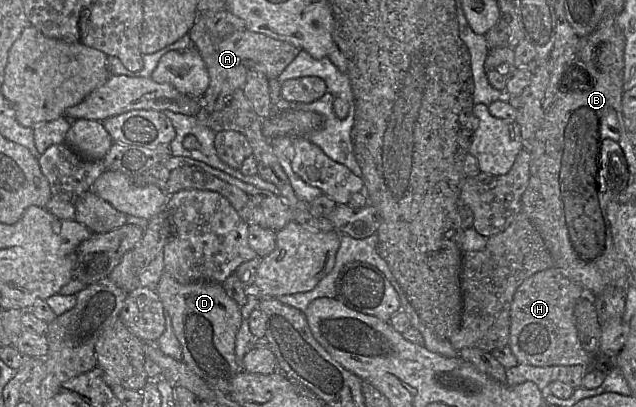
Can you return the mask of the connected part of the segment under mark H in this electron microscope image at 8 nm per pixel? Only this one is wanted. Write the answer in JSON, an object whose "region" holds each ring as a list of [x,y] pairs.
{"region":[[[555,268],[546,269],[540,272],[535,273],[531,277],[527,278],[516,290],[510,308],[510,328],[509,328],[509,342],[508,345],[503,347],[509,348],[510,352],[515,356],[518,363],[522,364],[522,366],[527,366],[529,368],[537,368],[537,369],[549,369],[552,367],[558,366],[575,366],[575,365],[587,365],[590,361],[595,362],[597,360],[597,356],[590,356],[582,347],[578,332],[575,324],[574,317],[574,309],[576,304],[580,299],[584,298],[583,289],[576,283],[573,283],[568,278],[560,274]]]}

